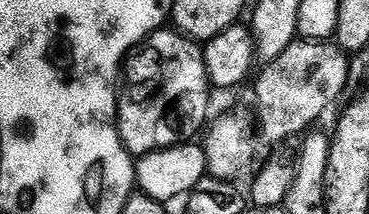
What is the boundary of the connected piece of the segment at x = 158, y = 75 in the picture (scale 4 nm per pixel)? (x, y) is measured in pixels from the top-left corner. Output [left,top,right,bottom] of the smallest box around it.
[117,29,210,156]

